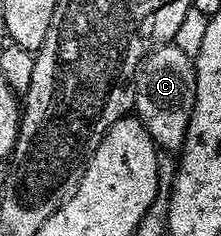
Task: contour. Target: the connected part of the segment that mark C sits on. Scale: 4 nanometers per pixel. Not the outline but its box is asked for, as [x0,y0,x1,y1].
[133,43,194,154]

